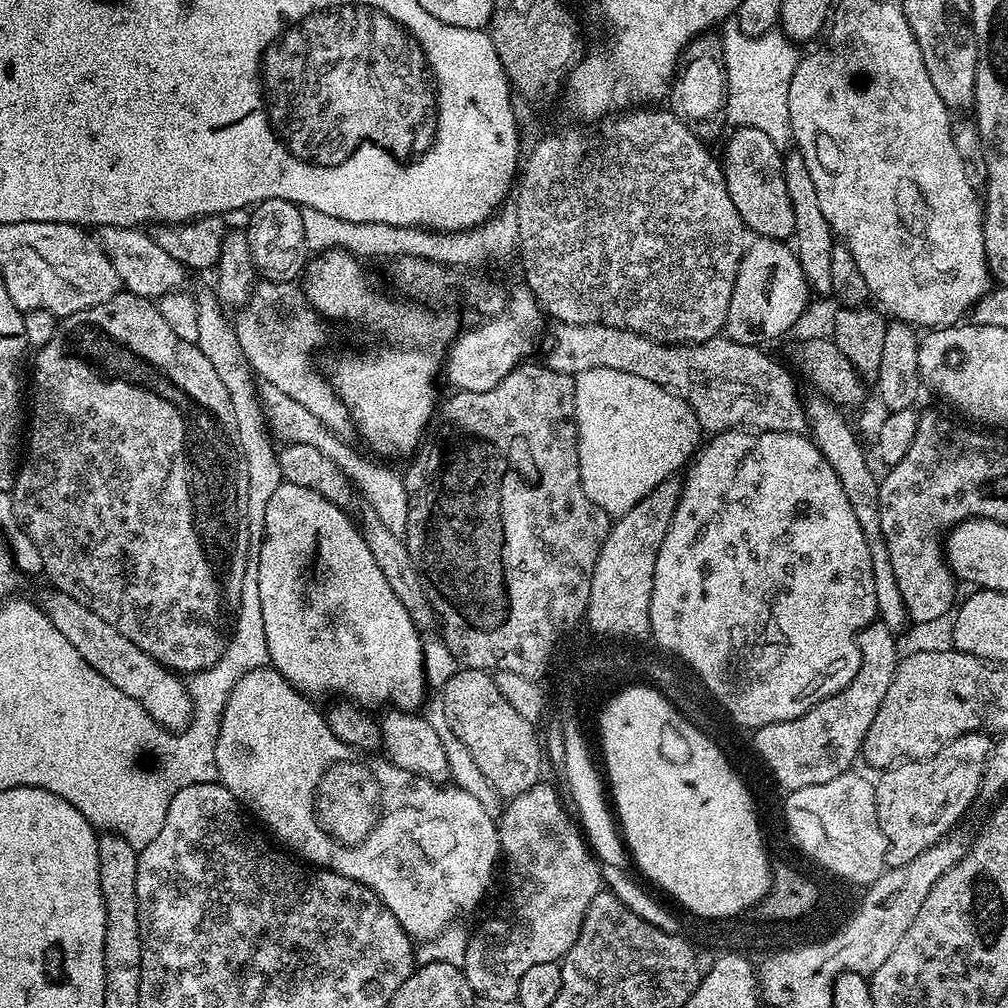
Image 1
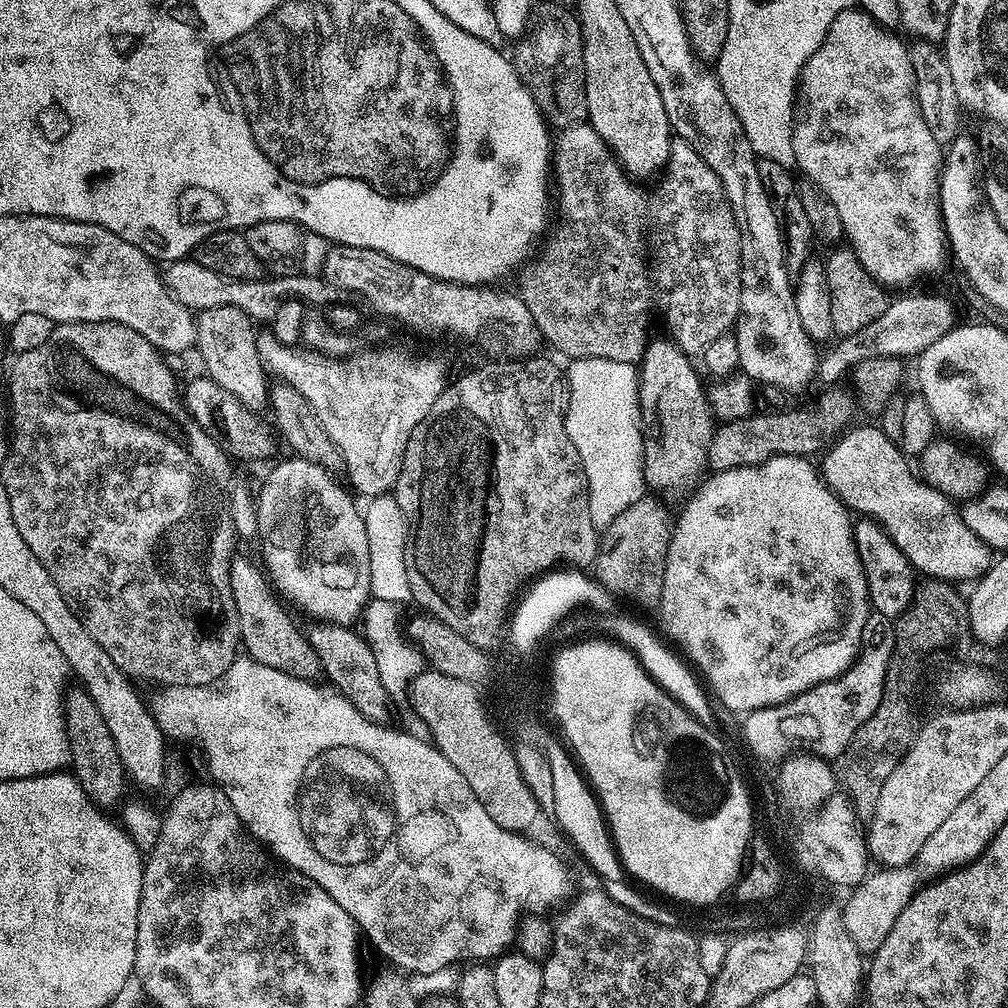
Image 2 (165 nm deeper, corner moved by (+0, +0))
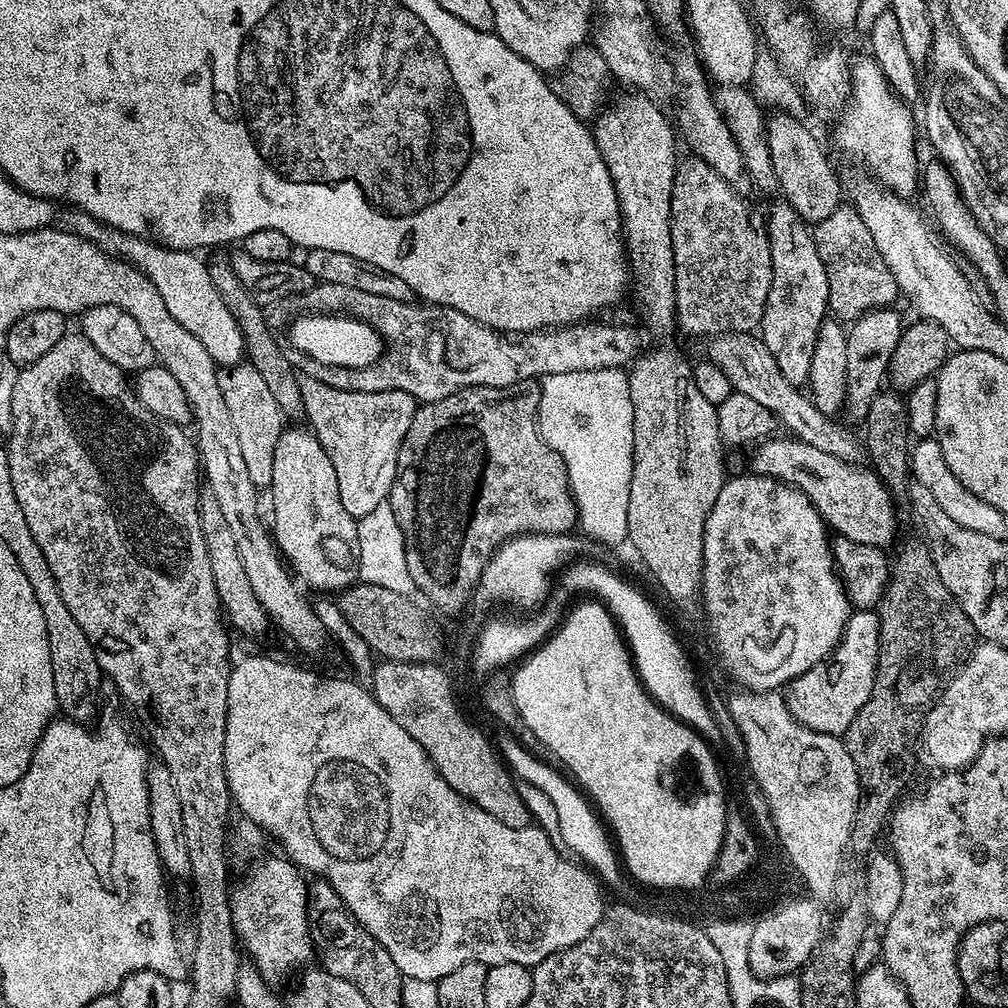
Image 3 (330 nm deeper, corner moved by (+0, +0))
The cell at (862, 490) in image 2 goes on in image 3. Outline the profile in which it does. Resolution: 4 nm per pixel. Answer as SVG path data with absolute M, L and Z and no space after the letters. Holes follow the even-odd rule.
M795 438L776 439L765 439L757 447L761 448L753 454L751 468L755 475L769 476L775 480L781 480L783 484L791 484L799 488L806 494L806 498L810 498L810 502L816 507L820 517L836 536L845 536L850 542L869 544L875 548L888 546L888 543L896 536L896 508L892 505L894 503L893 495L875 470L868 466L859 468L851 459L823 453L817 447L807 445L806 442Z

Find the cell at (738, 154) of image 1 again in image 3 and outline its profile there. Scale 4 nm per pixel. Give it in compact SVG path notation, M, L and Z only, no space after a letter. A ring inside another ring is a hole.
M780 198L777 201L768 212L766 225L772 281L758 336L778 362L783 377L795 386L804 386L808 383L810 362L814 358L816 335L828 312L826 266L822 266L822 258L818 258L812 228L805 224L787 200Z

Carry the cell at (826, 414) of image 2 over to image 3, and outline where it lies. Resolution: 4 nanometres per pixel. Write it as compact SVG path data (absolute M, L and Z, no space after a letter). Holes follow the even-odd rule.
M895 307L875 308L851 321L846 338L846 390L844 391L843 415L864 422L871 403L886 384L891 354L899 342L902 331L900 316Z

